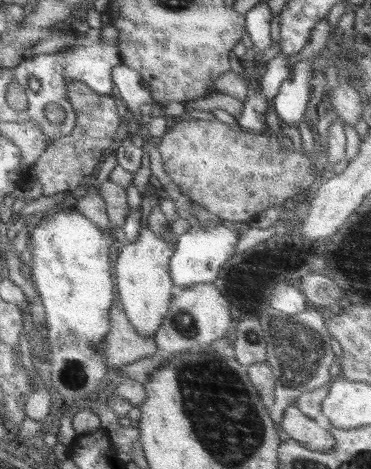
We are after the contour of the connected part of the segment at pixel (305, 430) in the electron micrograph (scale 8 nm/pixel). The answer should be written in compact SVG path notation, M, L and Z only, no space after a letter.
M289 406L286 409L285 415L280 421L280 426L290 436L290 439L302 444L307 449L318 452L330 452L337 447L336 439L331 437L331 434L326 429L326 425L319 419L308 418L301 410L295 409L293 406Z

